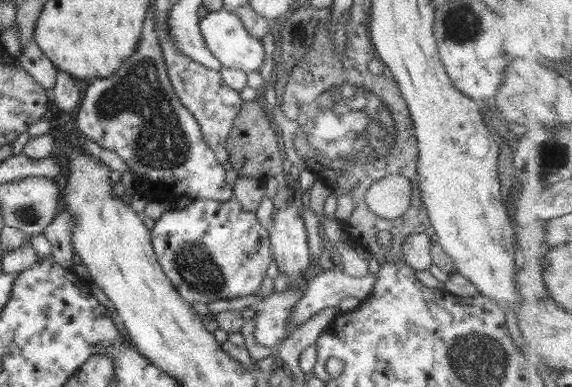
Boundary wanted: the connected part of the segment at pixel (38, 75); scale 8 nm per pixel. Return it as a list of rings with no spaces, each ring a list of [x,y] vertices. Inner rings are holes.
[[[32,40],[18,58],[21,67],[33,76],[35,82],[41,85],[45,91],[50,92],[57,80],[57,68],[43,54],[41,48],[37,46],[37,42]]]

